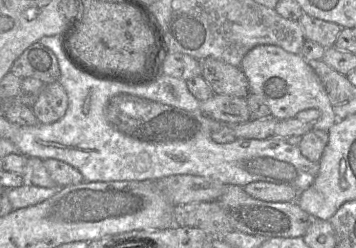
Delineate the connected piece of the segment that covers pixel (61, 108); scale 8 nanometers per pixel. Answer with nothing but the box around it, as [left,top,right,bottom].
[32,81,68,124]

